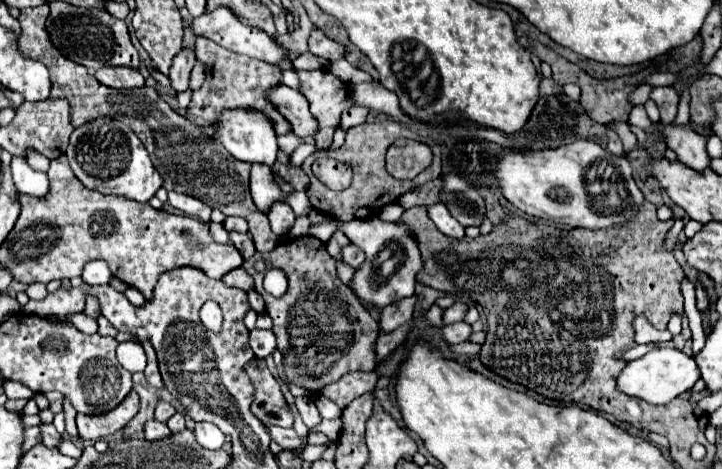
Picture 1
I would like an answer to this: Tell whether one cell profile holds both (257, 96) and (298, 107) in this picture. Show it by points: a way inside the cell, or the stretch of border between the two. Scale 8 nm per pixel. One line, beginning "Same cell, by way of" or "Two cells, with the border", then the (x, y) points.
Two cells, with the border (282, 84), (270, 92), (269, 98), (280, 109), (283, 117), (291, 123), (293, 133)

